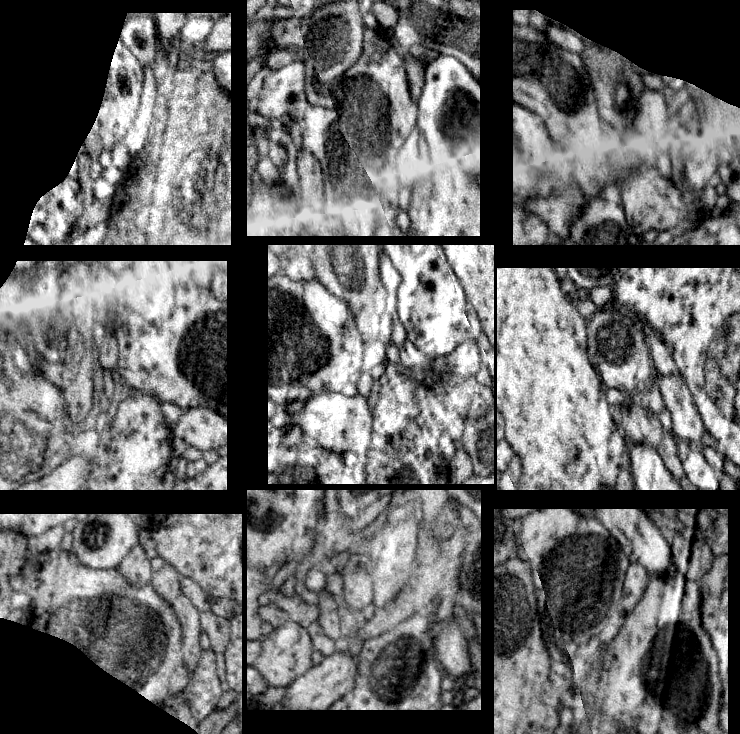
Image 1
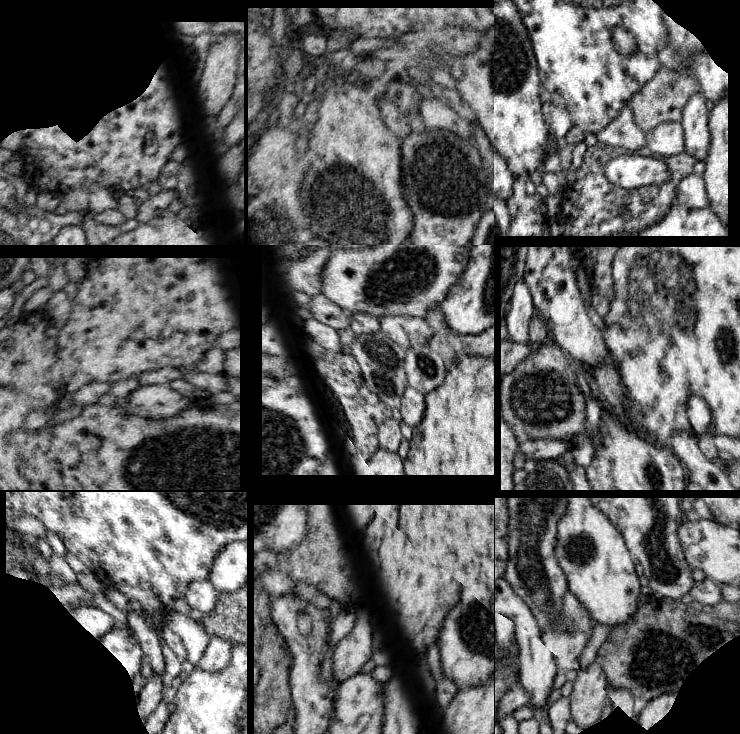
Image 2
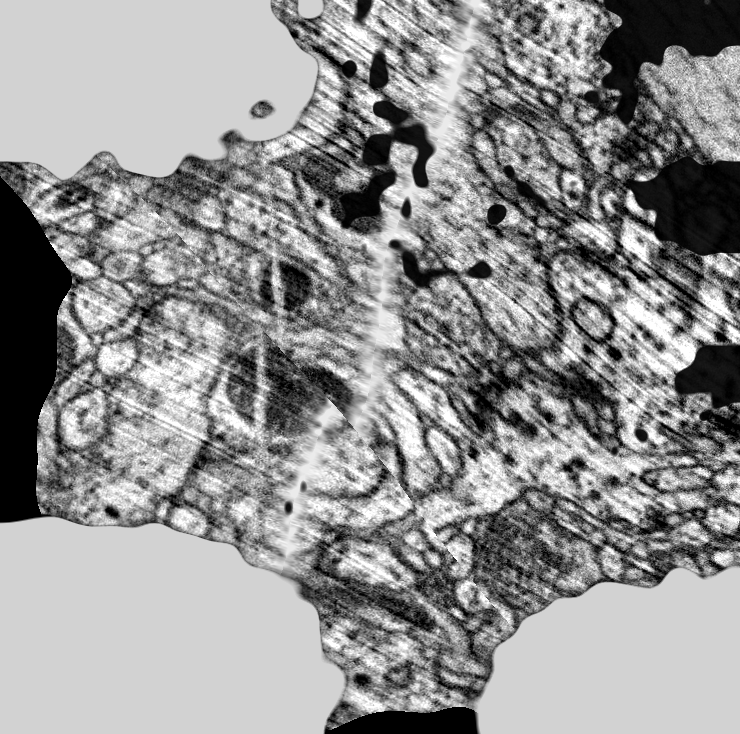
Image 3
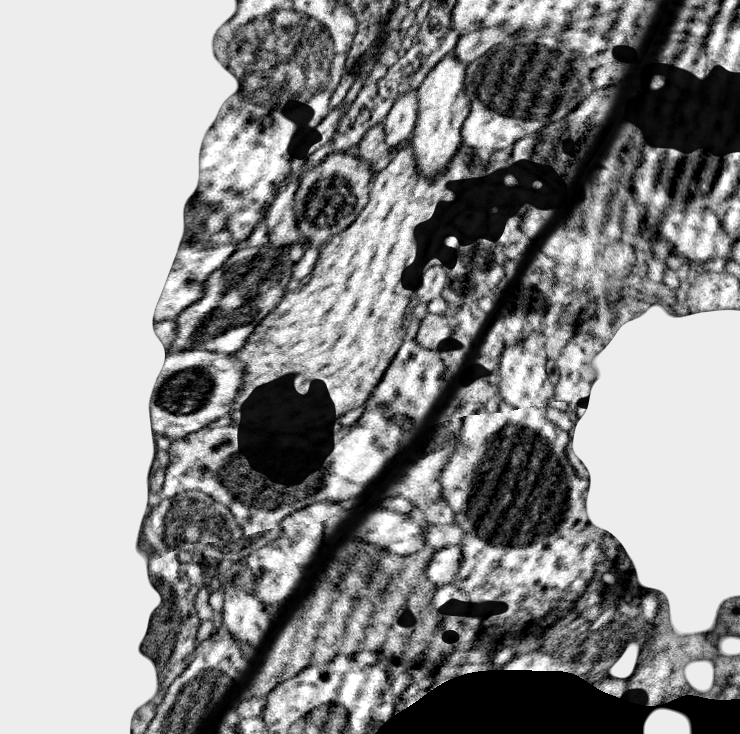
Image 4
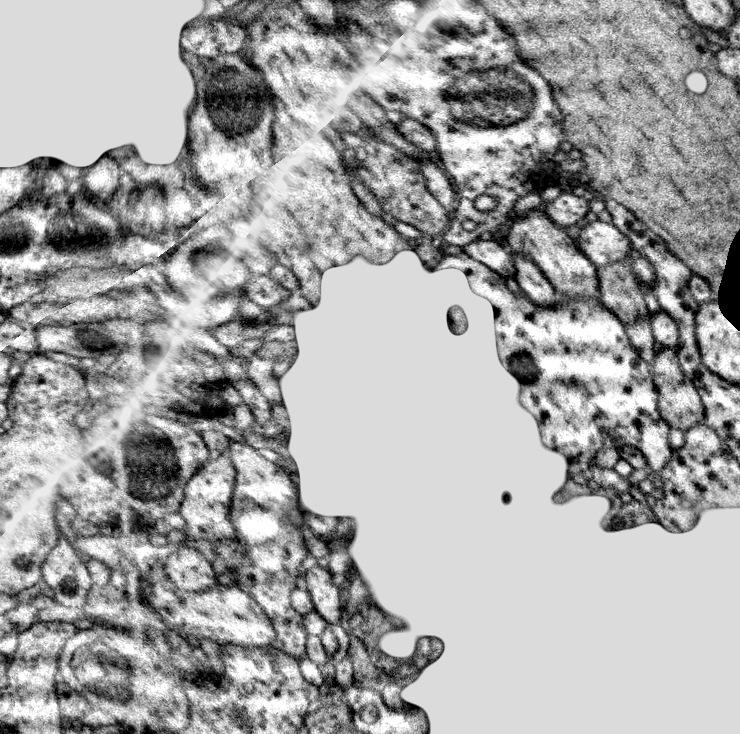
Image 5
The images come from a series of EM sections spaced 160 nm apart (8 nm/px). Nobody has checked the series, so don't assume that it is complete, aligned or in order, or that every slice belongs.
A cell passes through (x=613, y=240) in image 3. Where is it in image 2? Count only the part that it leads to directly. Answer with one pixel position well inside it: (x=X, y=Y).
(x=535, y=510)

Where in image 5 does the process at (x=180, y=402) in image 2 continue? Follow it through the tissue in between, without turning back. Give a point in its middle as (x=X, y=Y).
(x=194, y=571)

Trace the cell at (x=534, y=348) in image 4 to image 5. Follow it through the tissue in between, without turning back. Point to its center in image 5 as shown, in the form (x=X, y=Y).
(x=207, y=515)

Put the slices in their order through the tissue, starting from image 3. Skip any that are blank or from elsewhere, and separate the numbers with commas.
3, 5, 1, 4, 2

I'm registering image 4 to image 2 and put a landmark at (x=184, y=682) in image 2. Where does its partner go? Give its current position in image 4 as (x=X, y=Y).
(x=403, y=678)

